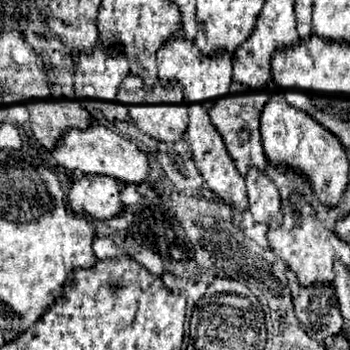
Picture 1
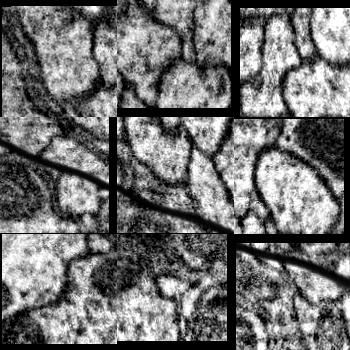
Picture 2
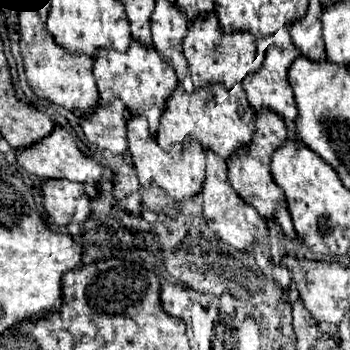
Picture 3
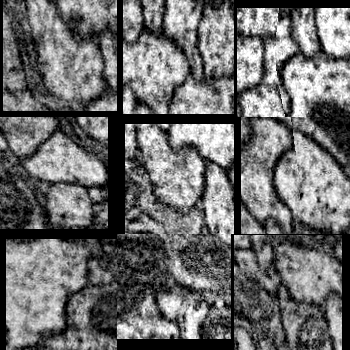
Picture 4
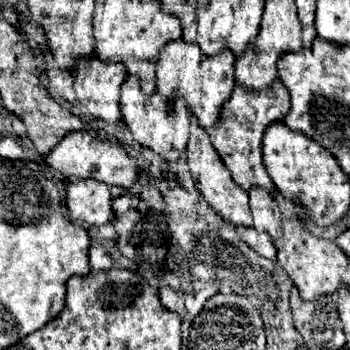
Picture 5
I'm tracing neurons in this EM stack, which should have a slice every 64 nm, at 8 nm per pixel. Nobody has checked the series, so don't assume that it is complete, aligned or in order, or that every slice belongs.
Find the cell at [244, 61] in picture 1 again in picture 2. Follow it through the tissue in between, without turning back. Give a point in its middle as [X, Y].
[262, 98]

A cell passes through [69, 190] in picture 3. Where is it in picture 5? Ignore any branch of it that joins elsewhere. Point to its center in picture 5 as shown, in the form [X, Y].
[89, 201]

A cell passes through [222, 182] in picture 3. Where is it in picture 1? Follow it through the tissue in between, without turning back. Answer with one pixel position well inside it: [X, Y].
[220, 171]

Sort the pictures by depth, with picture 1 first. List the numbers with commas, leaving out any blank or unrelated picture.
1, 5, 2, 4, 3

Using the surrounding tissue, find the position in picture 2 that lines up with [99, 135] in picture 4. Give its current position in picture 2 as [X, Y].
[97, 137]

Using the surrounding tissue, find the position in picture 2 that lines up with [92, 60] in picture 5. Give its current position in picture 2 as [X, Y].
[93, 72]

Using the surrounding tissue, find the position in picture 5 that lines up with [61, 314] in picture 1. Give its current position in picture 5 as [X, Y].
[63, 322]

